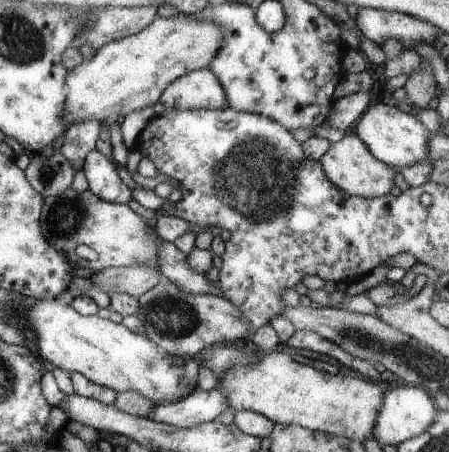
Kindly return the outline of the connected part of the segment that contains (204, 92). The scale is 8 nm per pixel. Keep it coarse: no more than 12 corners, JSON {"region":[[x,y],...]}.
{"region":[[209,69],[170,82],[160,109],[228,108]]}

